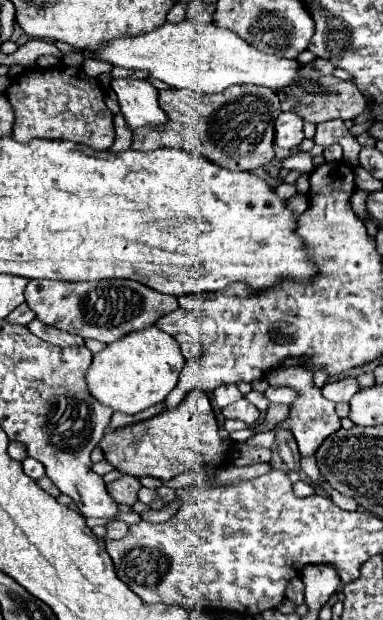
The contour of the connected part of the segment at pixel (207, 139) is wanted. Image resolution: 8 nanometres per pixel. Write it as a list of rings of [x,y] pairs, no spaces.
[[[238,84],[220,94],[198,94],[168,88],[158,94],[158,104],[168,116],[164,130],[134,132],[134,150],[156,150],[162,146],[202,154],[228,170],[256,170],[274,160],[274,120],[280,114],[278,94],[264,86]]]

